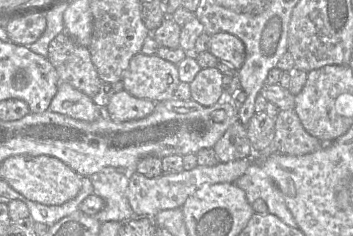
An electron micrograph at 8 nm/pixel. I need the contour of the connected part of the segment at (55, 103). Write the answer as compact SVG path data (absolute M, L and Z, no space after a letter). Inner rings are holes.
M66 82L59 83L57 93L52 98L48 109L87 122L106 115L105 108L97 106L92 98Z

